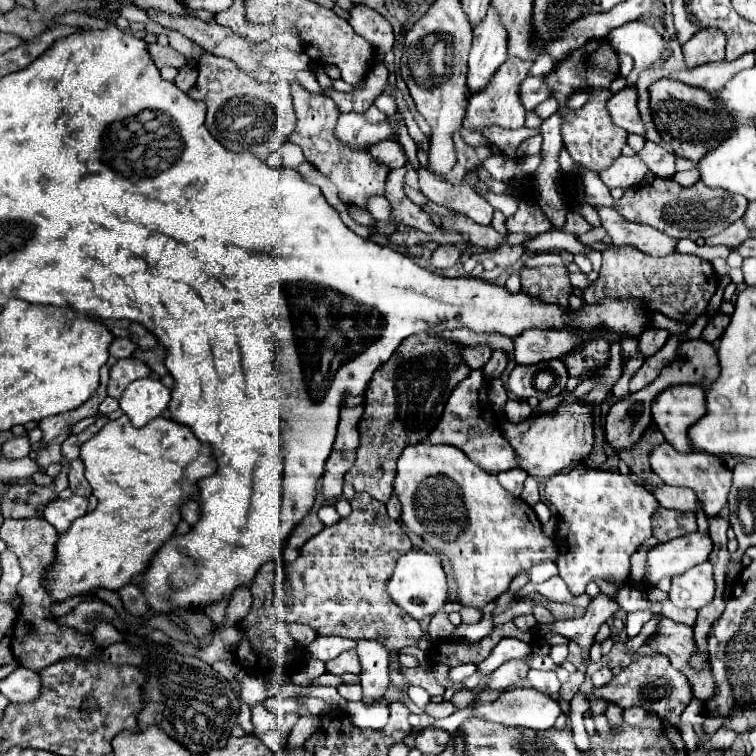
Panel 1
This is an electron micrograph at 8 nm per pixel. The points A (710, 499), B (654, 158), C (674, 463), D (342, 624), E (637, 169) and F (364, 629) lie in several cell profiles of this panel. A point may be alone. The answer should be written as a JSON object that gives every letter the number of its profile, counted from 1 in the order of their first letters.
{"A":1,"B":2,"C":1,"D":3,"E":4,"F":3}

